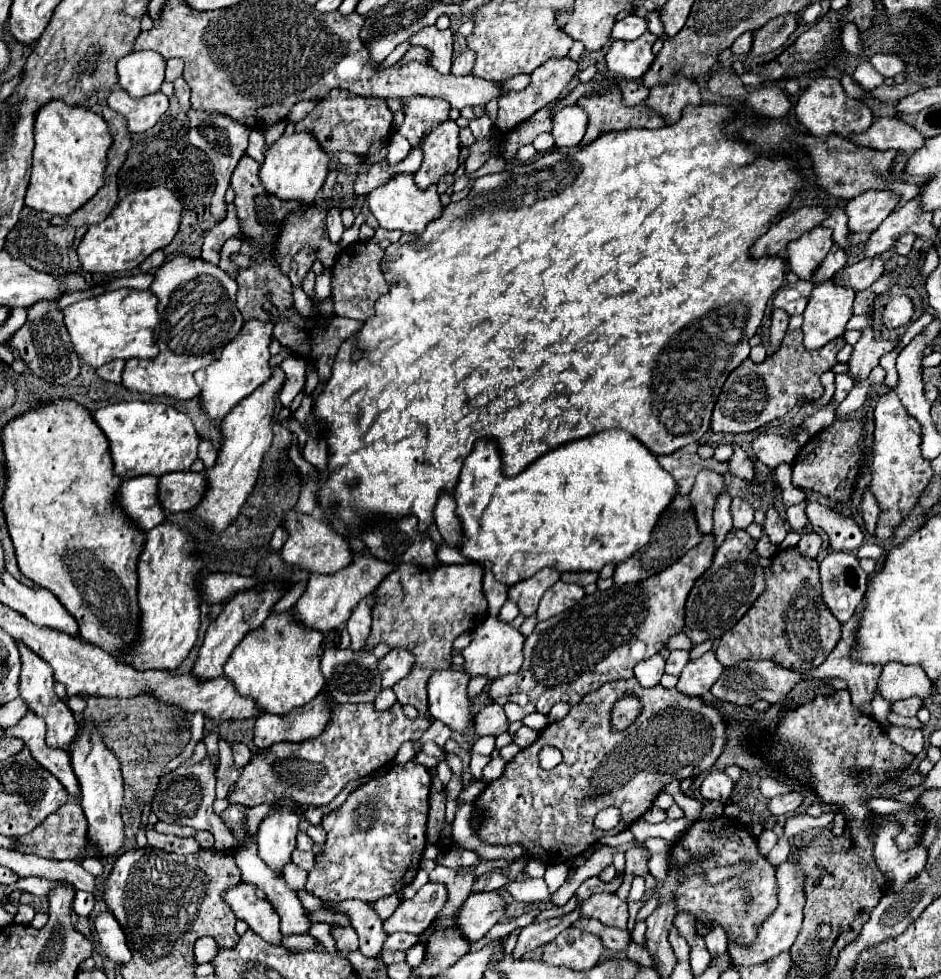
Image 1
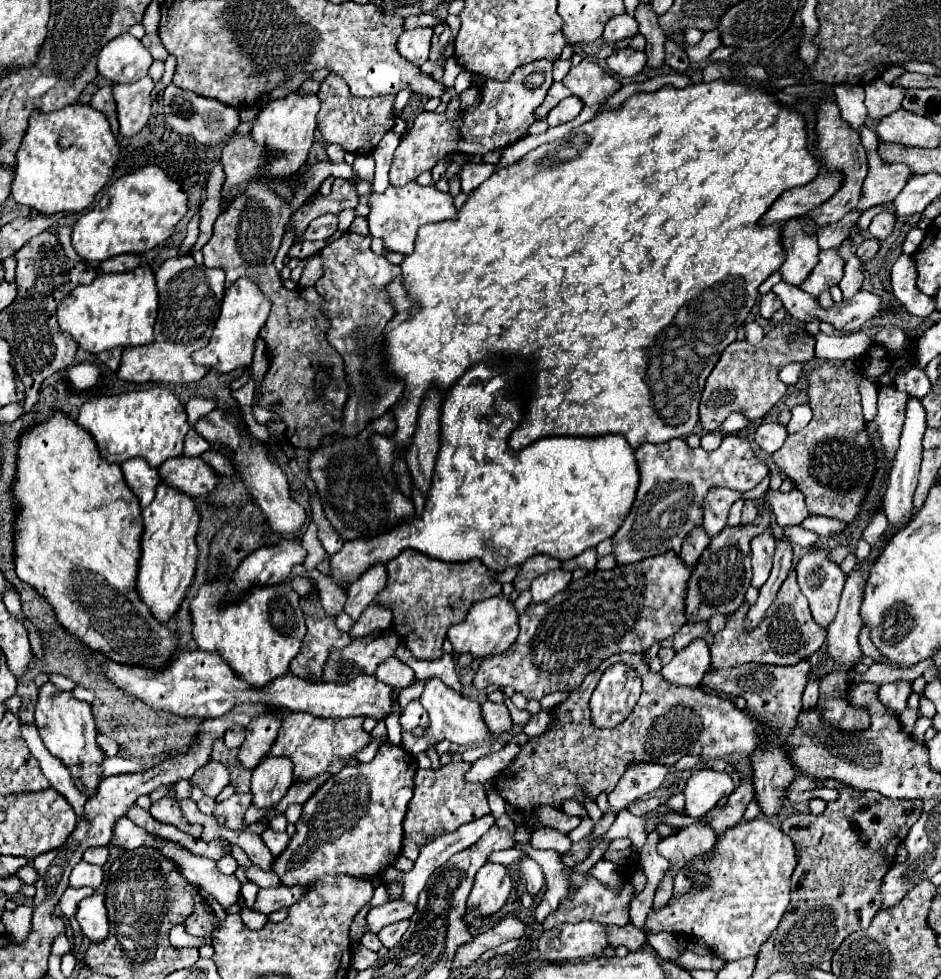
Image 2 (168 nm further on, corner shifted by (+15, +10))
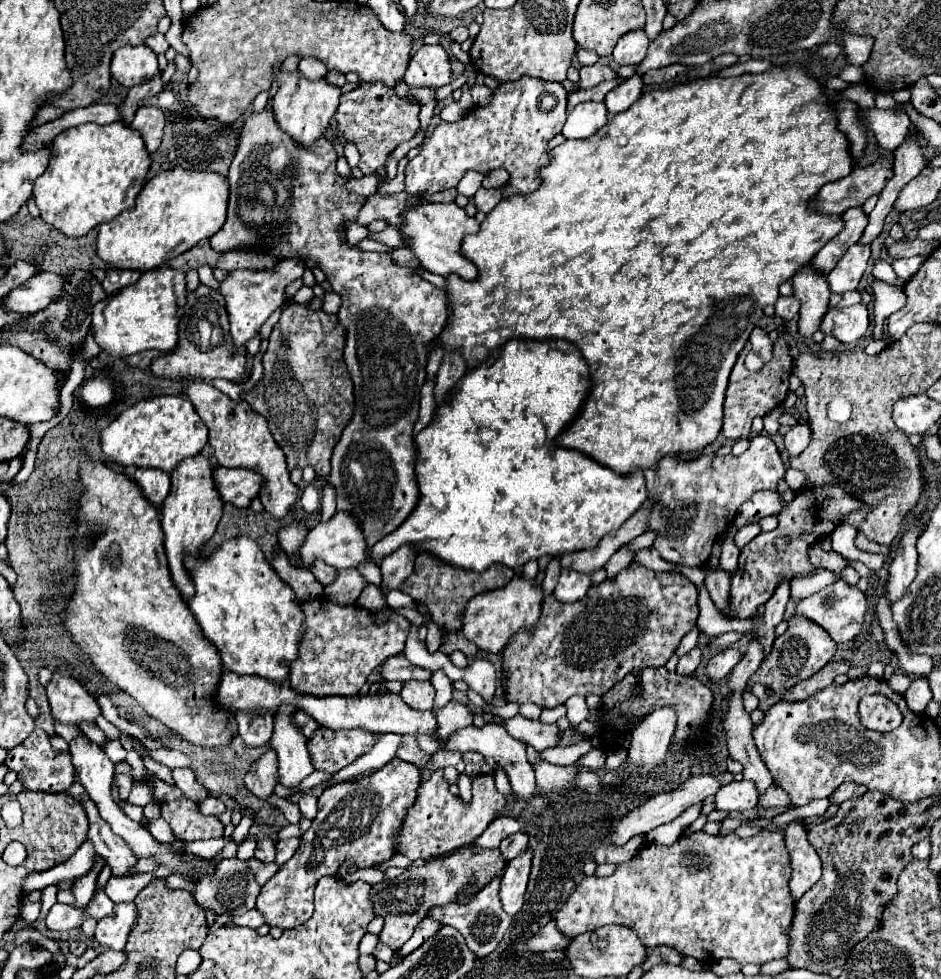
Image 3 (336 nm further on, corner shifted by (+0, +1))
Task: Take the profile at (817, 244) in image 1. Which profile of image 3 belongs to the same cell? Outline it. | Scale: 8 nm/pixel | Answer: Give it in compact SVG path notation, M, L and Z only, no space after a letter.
M805 265L793 277L793 285L795 285L795 295L801 299L797 333L805 339L811 339L811 335L819 329L821 319L829 309L831 291L827 279L817 271L813 271L811 265Z

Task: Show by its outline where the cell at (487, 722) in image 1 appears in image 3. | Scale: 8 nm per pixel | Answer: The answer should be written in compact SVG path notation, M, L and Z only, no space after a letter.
M515 715L511 719L505 721L505 729L519 741L533 745L533 749L537 753L549 749L549 747L557 747L559 739L561 739L561 731L555 723L545 725L541 721L529 721L521 715Z

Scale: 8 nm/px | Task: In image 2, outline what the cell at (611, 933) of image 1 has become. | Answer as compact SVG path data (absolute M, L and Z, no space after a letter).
M632 924L626 926L608 926L608 942L616 948L620 944L624 944L628 950L640 950L646 944L646 936L642 930L638 930Z

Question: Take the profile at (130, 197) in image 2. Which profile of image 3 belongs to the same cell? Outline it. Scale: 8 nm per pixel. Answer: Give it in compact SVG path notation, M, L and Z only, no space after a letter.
M175 167L147 181L135 209L123 211L113 221L99 225L97 255L115 269L151 271L165 261L213 237L225 221L229 185L221 173Z

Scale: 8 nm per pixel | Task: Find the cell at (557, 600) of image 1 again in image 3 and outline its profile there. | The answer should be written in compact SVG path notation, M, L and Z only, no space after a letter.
M563 569L553 595L563 603L573 603L583 599L589 587L591 587L591 575L575 573L573 569Z

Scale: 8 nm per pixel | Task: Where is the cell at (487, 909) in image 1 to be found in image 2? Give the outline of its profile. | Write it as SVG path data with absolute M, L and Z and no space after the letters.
M486 862L474 878L474 888L468 896L468 908L476 908L482 916L490 916L504 906L510 888L512 884L508 870L502 864Z

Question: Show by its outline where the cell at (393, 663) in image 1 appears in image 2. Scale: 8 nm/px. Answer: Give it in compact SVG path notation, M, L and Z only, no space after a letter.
M390 656L388 660L384 660L384 664L380 664L380 668L376 668L376 678L380 682L386 682L388 686L406 688L406 686L410 686L414 672L410 666L400 662L396 656Z

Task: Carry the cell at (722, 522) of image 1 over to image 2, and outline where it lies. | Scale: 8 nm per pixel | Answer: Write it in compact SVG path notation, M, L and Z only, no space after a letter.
M704 526L694 528L694 530L684 538L680 558L682 558L688 566L694 566L696 560L700 558L700 554L704 552L704 548L706 548L708 544L710 544L710 536L708 536L708 532L704 530Z

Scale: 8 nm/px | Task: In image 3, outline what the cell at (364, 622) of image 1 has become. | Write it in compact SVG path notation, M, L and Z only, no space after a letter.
M403 545L403 549L397 549L387 559L381 561L381 575L383 575L383 587L385 589L399 589L401 583L411 575L415 565L415 549L411 545Z

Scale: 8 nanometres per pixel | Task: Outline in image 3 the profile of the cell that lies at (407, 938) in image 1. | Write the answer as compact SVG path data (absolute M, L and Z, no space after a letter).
M423 919L423 921L417 925L413 937L397 951L397 955L399 955L399 957L405 957L405 955L413 953L415 949L419 949L419 945L423 945L423 943L425 943L429 937L433 937L439 929L441 929L441 923L439 923L439 921L435 921L435 919Z

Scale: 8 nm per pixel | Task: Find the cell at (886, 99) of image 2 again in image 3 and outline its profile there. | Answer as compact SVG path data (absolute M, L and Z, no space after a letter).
M871 109L871 111L859 111L859 113L867 117L869 129L875 133L881 149L893 151L905 141L907 127L911 123L905 111L901 111L901 109L887 109L887 111Z

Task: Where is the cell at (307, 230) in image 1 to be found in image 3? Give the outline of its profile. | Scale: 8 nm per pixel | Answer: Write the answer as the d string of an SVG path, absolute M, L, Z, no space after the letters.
M407 191L403 193L397 193L397 195L387 195L387 193L375 193L367 199L367 203L363 205L361 213L359 213L359 219L357 223L361 225L371 225L373 221L377 219L383 219L387 221L389 225L393 227L401 227L403 225L403 219L401 215L411 209L413 205L421 203L421 197L419 195L409 195Z

